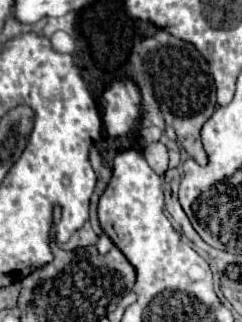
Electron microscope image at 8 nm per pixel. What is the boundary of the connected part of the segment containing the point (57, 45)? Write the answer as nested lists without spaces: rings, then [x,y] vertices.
[[[55,32],[51,36],[51,44],[57,52],[67,52],[71,54],[75,50],[75,44],[73,44],[73,38],[67,34],[67,32]]]

